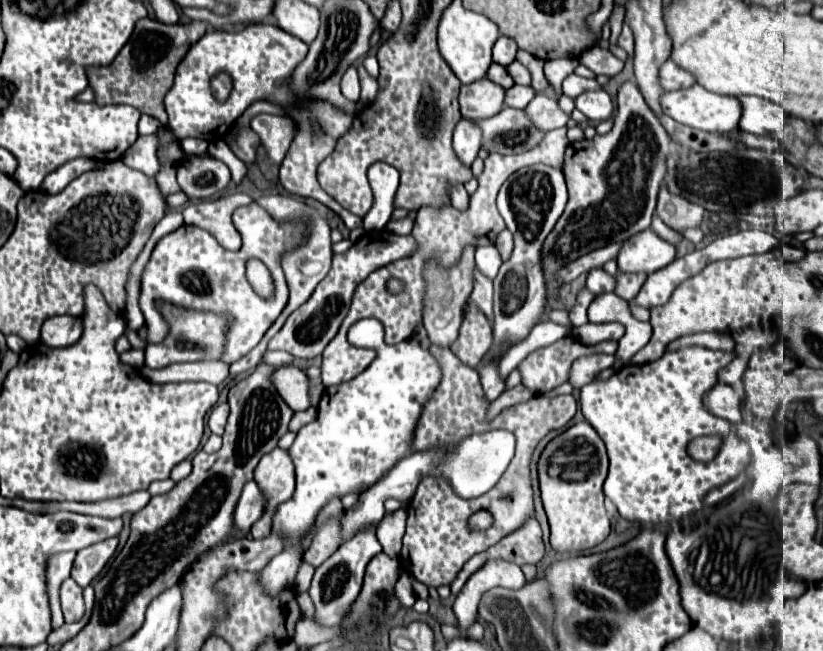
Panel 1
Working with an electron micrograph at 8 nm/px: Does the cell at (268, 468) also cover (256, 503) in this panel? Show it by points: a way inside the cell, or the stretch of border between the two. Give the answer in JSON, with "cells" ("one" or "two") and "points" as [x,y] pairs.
{"cells":"two","points":[[248,532],[264,515],[268,503],[267,496],[254,479]]}

